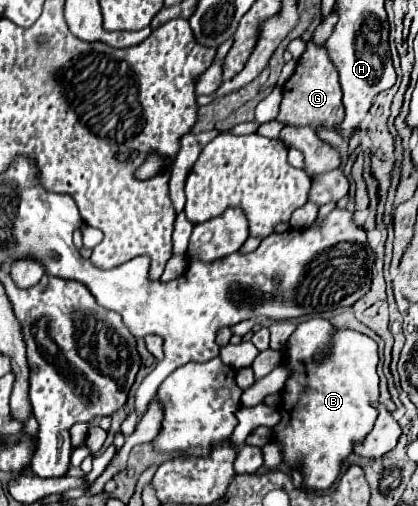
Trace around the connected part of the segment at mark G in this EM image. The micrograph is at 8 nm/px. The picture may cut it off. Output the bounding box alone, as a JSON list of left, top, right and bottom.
[277,41,345,131]

